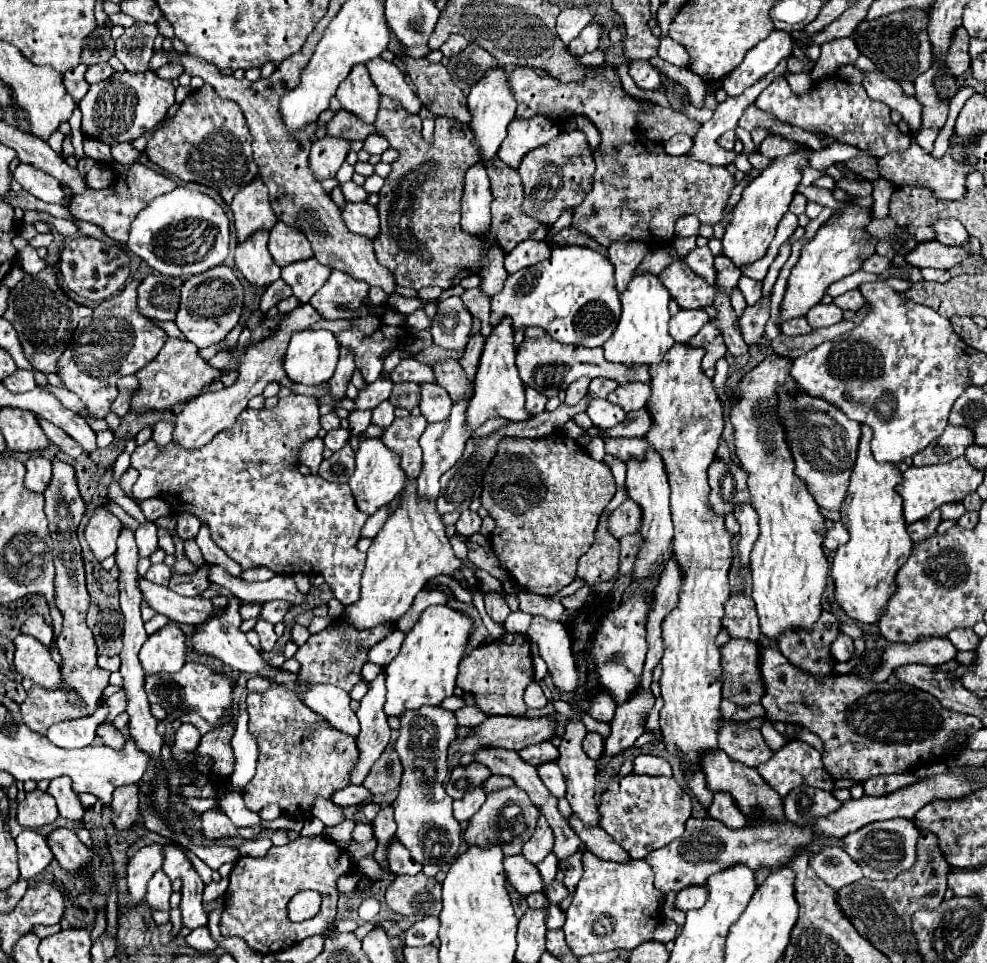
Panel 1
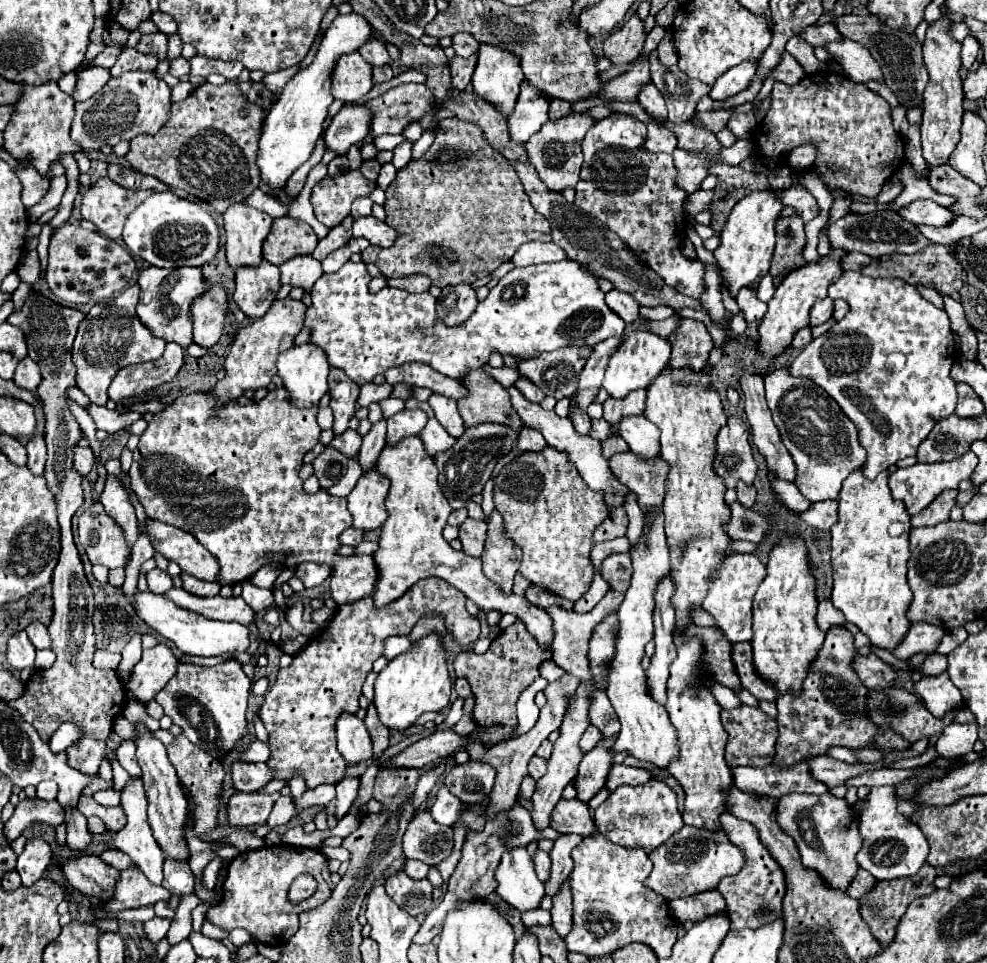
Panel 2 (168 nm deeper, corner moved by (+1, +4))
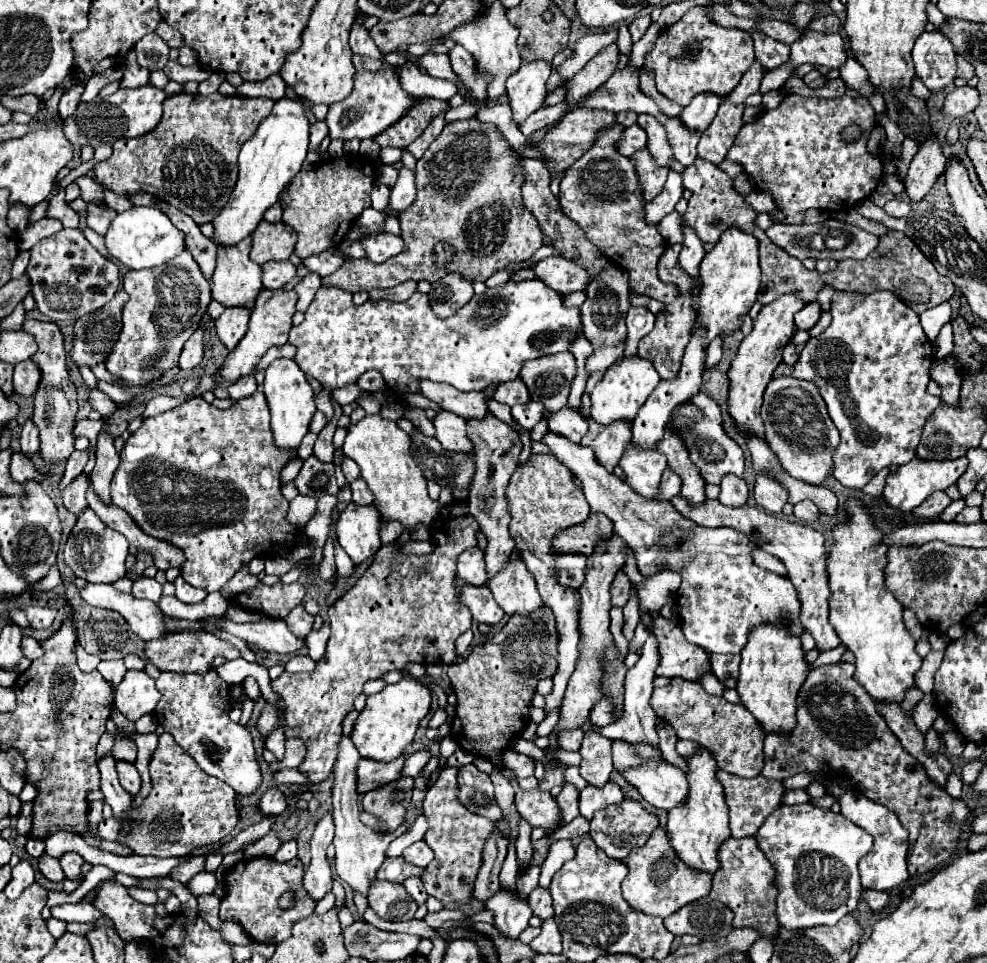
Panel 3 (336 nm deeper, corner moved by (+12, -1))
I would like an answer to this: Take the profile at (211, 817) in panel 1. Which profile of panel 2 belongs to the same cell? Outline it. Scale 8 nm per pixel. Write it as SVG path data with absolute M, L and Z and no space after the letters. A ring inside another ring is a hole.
M278 792L270 794L270 796L262 796L262 794L232 794L228 800L228 822L234 828L254 828L254 826L262 826L268 820L268 814L274 806L274 802L280 798Z

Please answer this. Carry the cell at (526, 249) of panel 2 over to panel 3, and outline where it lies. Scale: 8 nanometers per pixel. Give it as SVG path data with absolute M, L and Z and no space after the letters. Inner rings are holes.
M547 257L543 261L537 261L533 271L541 281L545 281L547 287L561 295L583 291L589 283L589 273L581 265L563 257Z

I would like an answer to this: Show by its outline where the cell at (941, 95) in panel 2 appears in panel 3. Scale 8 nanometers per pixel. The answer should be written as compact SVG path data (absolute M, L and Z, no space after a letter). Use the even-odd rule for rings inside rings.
M931 135L931 139L919 147L917 155L909 165L907 177L903 179L905 193L913 203L921 201L931 191L937 177L945 171L945 163L947 159L941 151L941 145L935 139L935 135Z

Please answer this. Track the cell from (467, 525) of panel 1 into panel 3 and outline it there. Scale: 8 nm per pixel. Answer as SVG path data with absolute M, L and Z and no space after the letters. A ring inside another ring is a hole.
M473 547L469 551L463 551L457 561L457 577L473 587L481 587L487 583L489 575L485 569L485 559L479 547Z

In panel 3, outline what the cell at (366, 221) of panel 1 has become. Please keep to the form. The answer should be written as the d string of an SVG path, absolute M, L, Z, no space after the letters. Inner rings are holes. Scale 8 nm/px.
M381 233L381 235L373 235L369 239L363 241L363 247L367 251L367 257L373 263L383 263L395 255L399 255L405 247L403 239L391 233Z

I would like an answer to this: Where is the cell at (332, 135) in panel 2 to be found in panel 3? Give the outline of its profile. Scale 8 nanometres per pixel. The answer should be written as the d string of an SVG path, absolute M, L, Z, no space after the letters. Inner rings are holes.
M381 67L379 71L357 71L355 77L355 87L353 93L339 101L329 105L327 113L327 125L329 125L329 135L331 139L373 139L381 135L381 131L389 129L393 123L397 123L401 117L407 115L407 111L417 103L417 97L409 95L401 85L397 71L393 67Z

